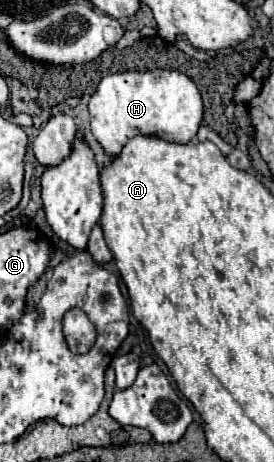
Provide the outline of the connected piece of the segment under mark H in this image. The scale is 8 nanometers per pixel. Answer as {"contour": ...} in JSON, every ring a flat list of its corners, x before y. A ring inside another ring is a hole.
{"contour":[[164,69,106,75,92,95,88,109,92,133,108,157,118,157,128,139,136,135,164,137,170,143,190,143,202,121,202,97,196,85,186,75]]}

